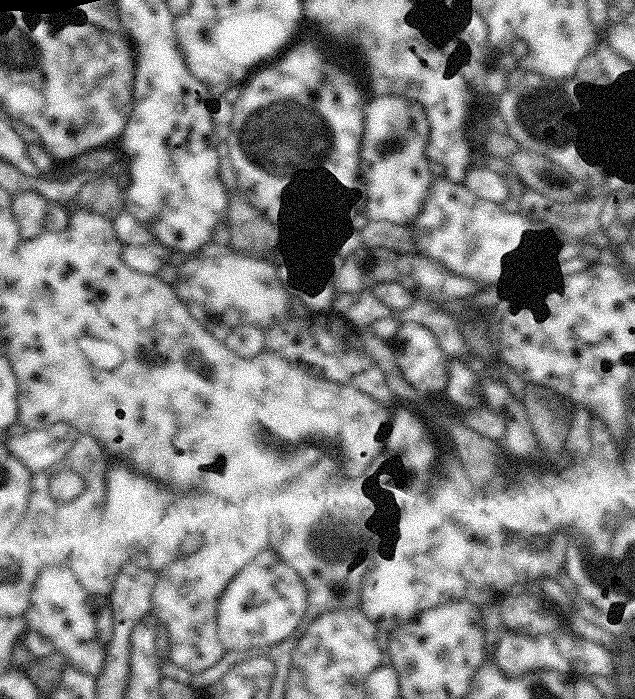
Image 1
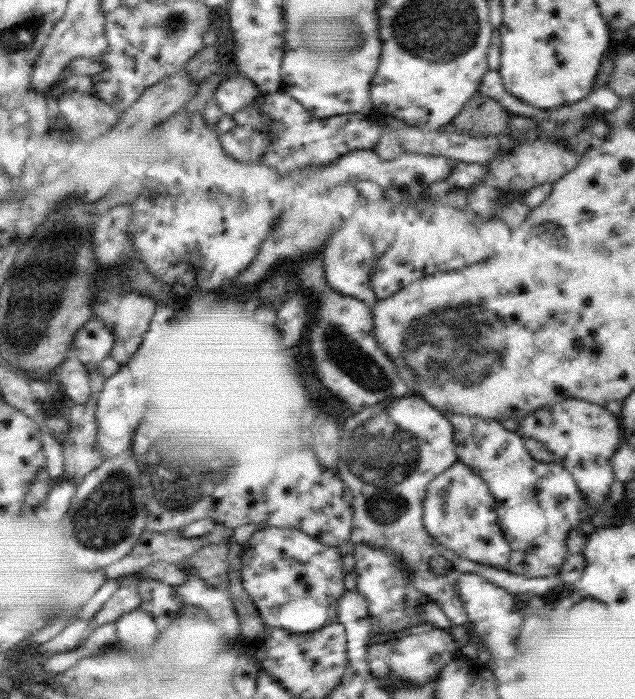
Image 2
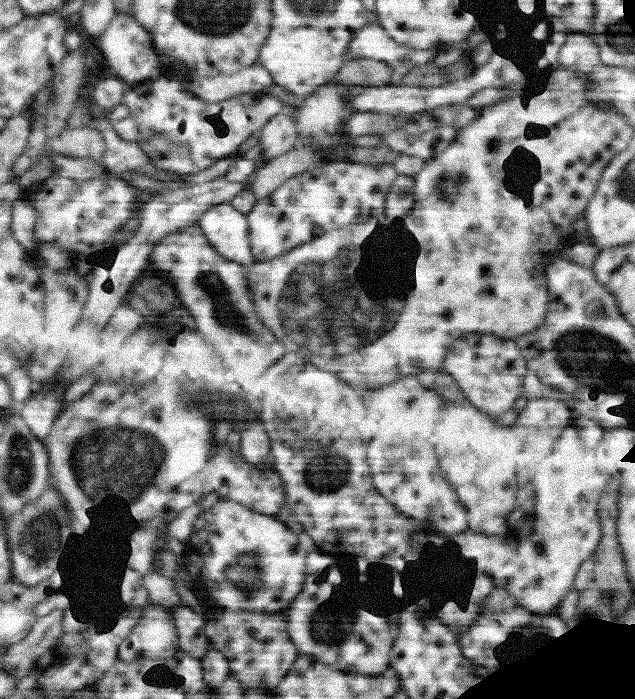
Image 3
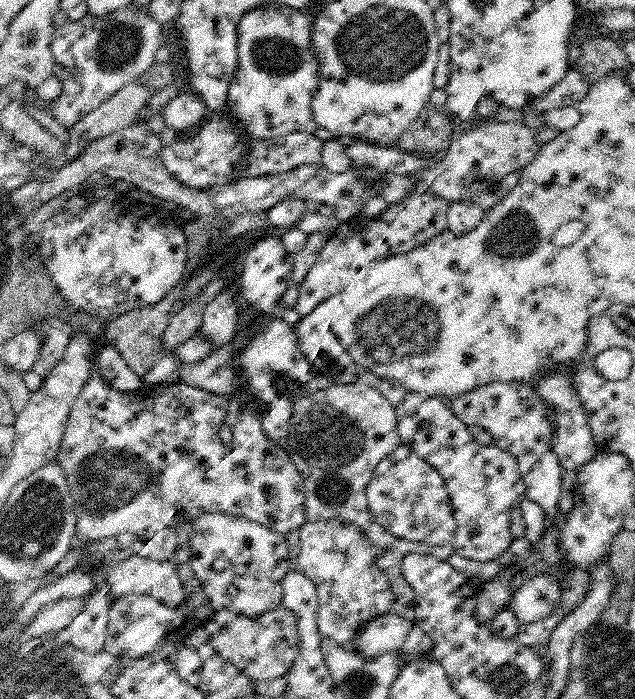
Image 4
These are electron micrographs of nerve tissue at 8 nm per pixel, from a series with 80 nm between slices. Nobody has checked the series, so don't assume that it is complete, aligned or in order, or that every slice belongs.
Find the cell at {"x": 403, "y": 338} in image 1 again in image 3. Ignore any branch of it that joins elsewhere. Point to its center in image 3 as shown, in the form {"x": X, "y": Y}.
{"x": 227, "y": 227}

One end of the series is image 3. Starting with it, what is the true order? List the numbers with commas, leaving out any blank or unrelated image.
3, 2, 4, 1

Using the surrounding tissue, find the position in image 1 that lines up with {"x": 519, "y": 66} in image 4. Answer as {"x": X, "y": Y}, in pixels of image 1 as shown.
{"x": 178, "y": 201}

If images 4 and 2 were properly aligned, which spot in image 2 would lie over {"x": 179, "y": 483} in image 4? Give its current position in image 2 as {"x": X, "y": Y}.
{"x": 258, "y": 466}

